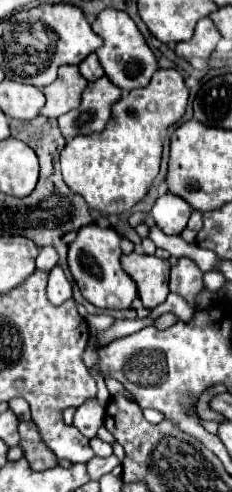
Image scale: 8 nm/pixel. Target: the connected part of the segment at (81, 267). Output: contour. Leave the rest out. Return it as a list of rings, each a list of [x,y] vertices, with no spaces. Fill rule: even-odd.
[[[87,224],[83,230],[77,232],[77,238],[69,244],[69,270],[87,302],[91,302],[97,308],[109,308],[109,310],[121,310],[131,308],[133,298],[137,296],[137,286],[133,278],[121,268],[121,248],[119,248],[121,236],[113,228],[101,228],[97,224]]]

